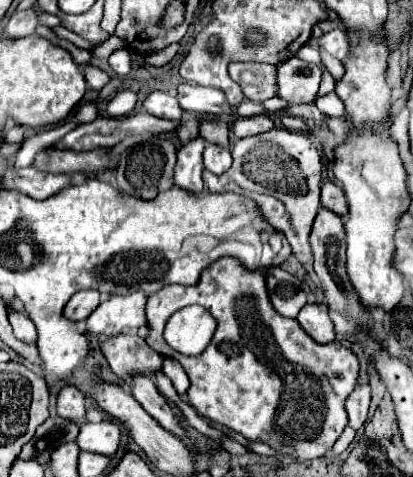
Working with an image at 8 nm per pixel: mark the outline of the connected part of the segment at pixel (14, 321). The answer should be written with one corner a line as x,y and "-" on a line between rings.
11,312
9,322
11,322
13,332
15,332
15,336
17,336
19,340
23,340
23,342
27,342
27,344
37,342
35,324
31,324
31,320
29,320
23,312

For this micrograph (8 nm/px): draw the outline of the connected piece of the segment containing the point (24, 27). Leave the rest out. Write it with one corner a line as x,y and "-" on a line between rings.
29,8
29,10
23,10
23,12
17,10
11,16
5,32
7,32
7,36
17,38
17,36
29,36
29,34
33,34
35,28
37,28
37,12
33,8

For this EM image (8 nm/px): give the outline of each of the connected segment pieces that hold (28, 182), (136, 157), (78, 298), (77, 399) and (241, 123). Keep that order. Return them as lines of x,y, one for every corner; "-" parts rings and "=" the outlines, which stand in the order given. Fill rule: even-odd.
27,166
21,170
7,170
3,176
5,188
19,188
35,200
47,200
59,194
63,188
73,186
71,178
65,174
41,174
39,170
=
149,136
145,140
133,144
119,158
119,168
117,168
119,190
127,196
135,196
141,200
157,198
157,194
161,194
173,186
175,160
177,160
177,150
169,136
=
81,290
69,300
65,308
65,316
69,320
83,322
99,306
99,302
101,302
101,294
97,290
=
77,386
63,388
57,400
57,414
61,418
71,420
77,426
83,426
85,416
87,416
87,396
=
251,116
251,118
237,118
233,124
233,134
237,138
245,138
245,136
255,136
255,134
263,134
275,128
275,122
271,116

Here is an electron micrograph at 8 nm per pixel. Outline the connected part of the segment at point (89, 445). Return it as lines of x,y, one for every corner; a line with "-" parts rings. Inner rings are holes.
111,420
85,424
77,436
77,444
81,450
99,452
105,456
115,454
119,448
119,442
121,442
121,426

